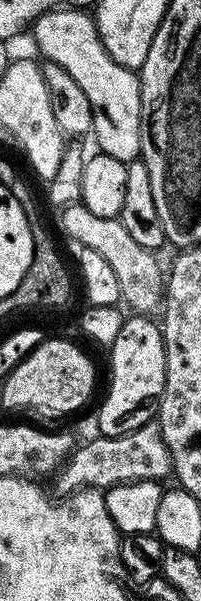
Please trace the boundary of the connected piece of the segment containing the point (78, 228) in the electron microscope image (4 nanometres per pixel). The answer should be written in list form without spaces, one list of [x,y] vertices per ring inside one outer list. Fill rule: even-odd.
[[[70,202],[63,208],[66,208],[62,212],[63,230],[75,240],[75,245],[88,250],[96,250],[96,254],[100,254],[100,258],[104,258],[104,262],[108,262],[108,266],[112,266],[113,272],[116,273],[116,282],[120,282],[120,294],[125,307],[127,309],[129,309],[128,307],[134,308],[130,310],[138,314],[153,313],[153,308],[156,307],[155,309],[157,309],[164,300],[164,268],[158,265],[158,260],[154,257],[157,255],[151,249],[139,246],[129,236],[128,230],[124,230],[121,220],[117,218],[96,218],[96,214],[92,214],[92,210],[88,210],[81,202]]]

